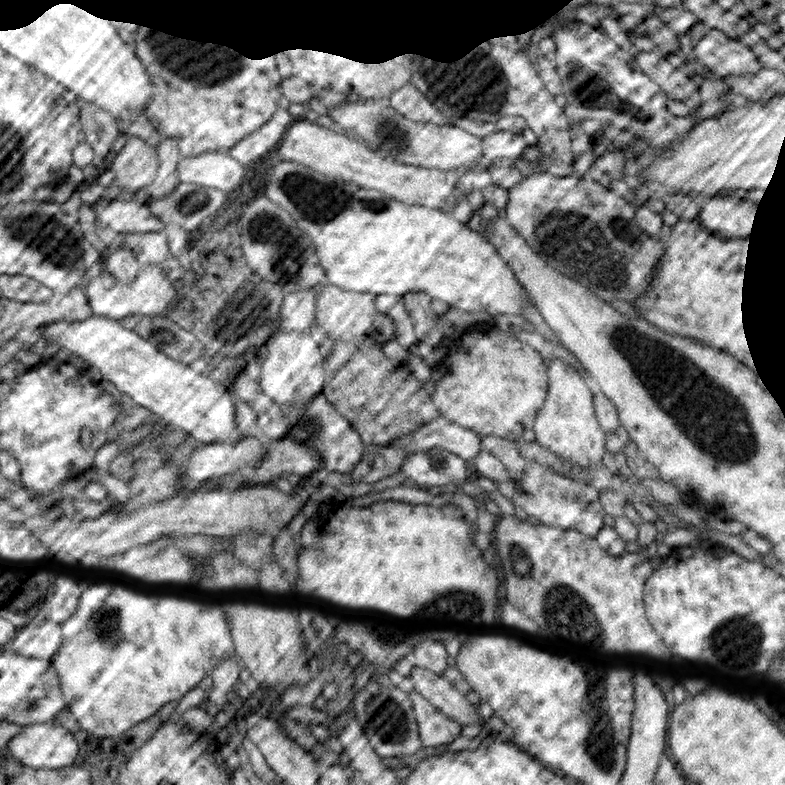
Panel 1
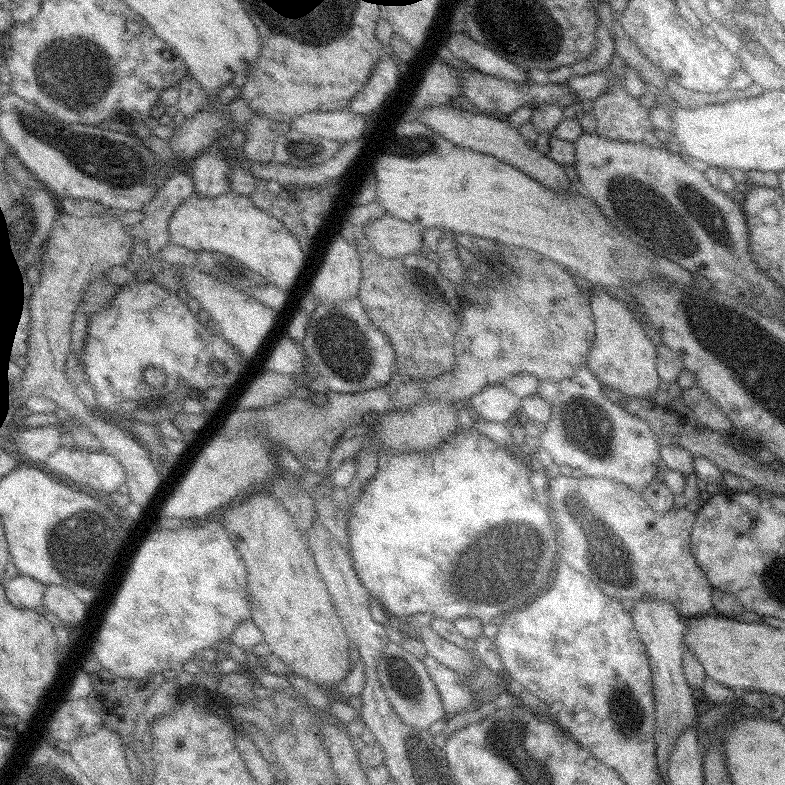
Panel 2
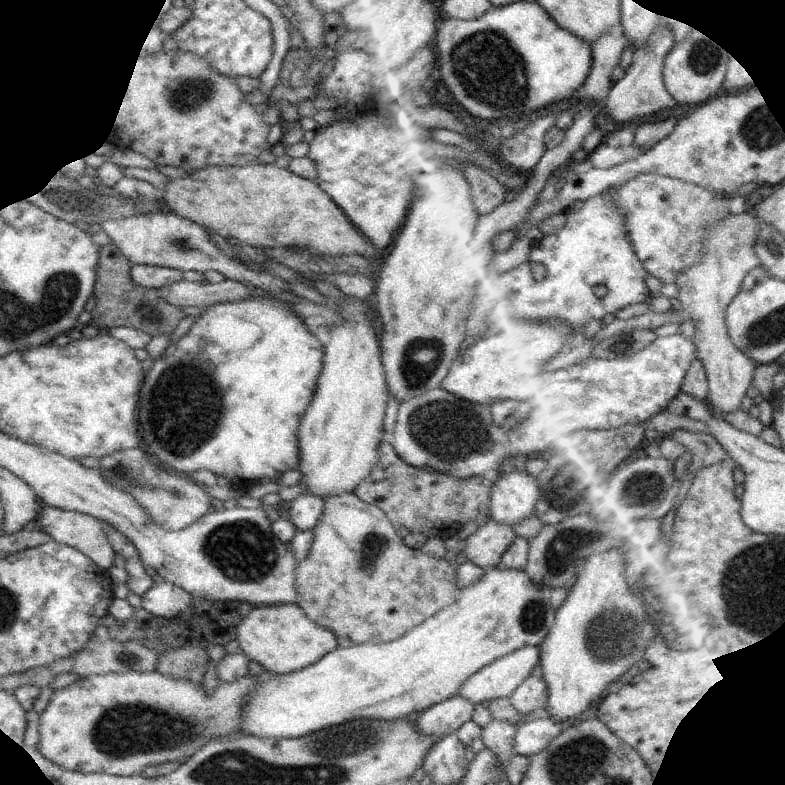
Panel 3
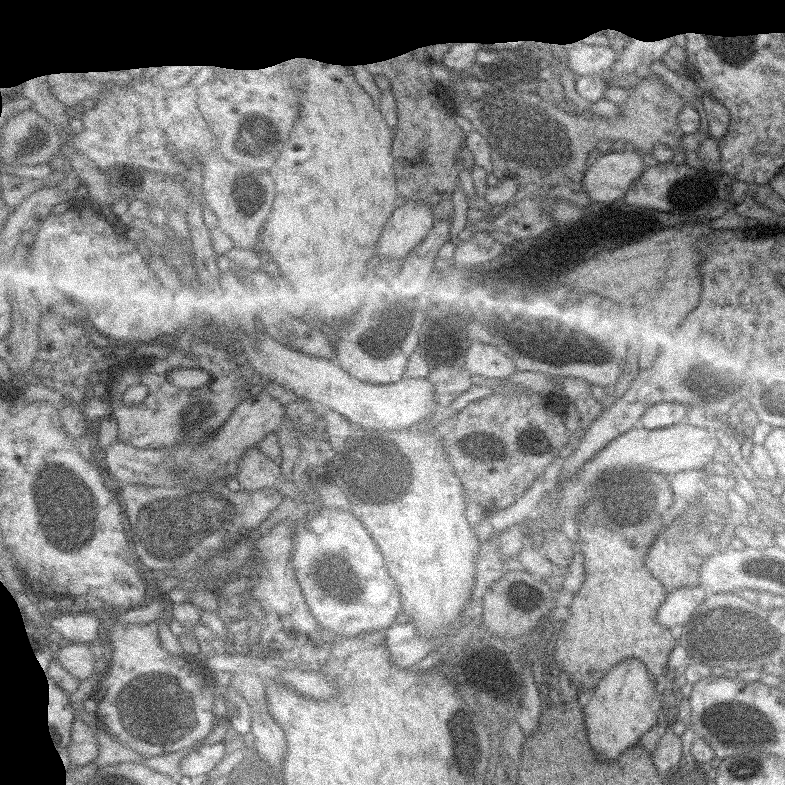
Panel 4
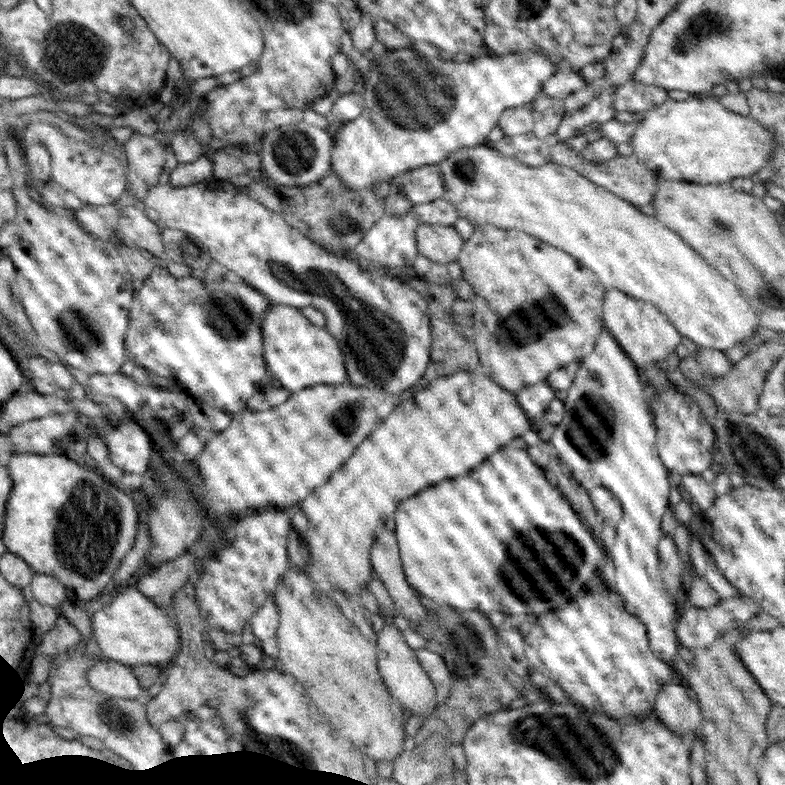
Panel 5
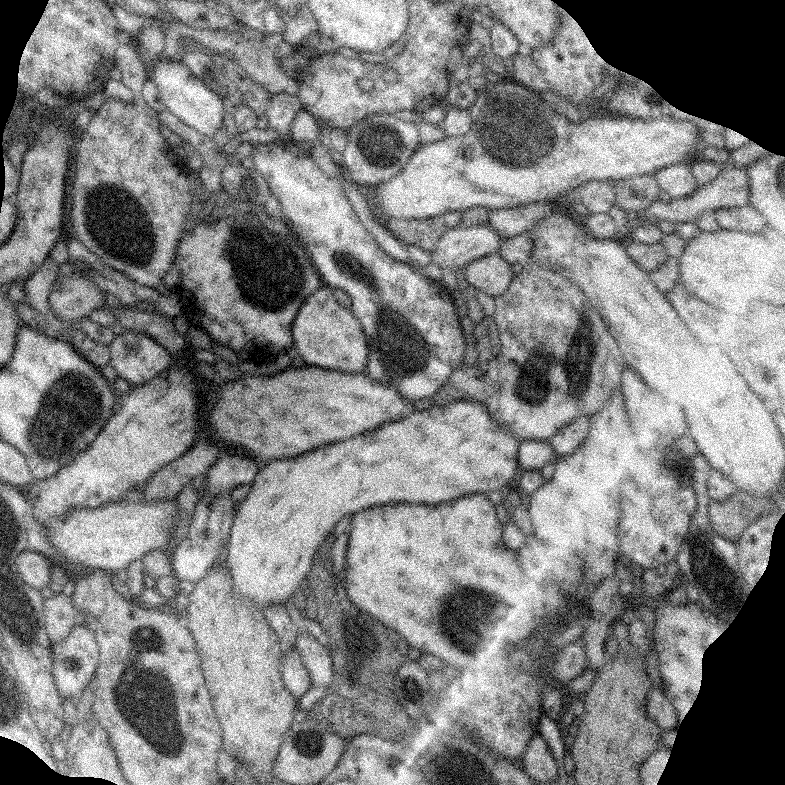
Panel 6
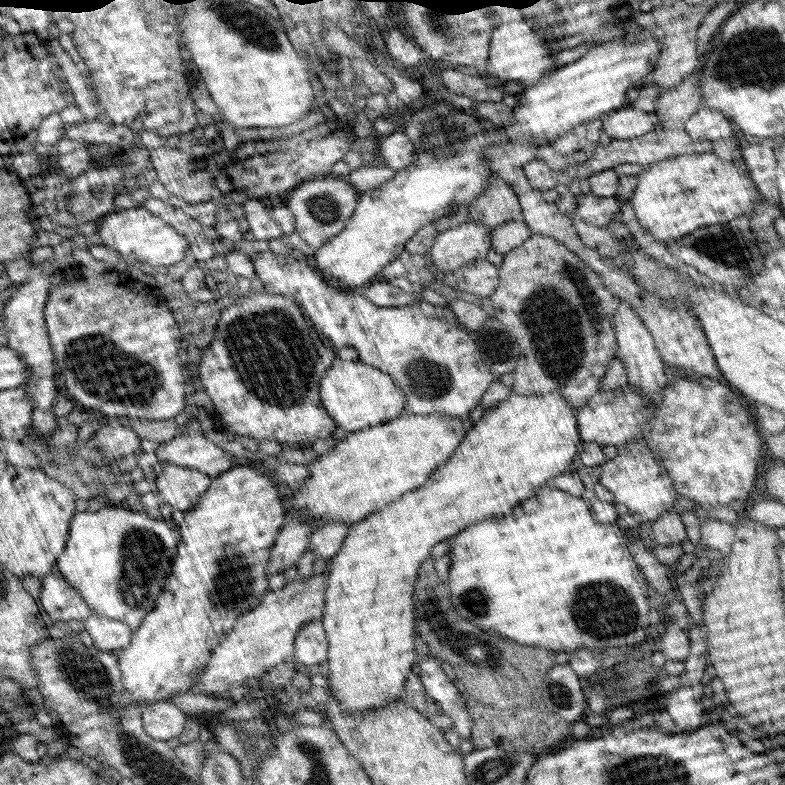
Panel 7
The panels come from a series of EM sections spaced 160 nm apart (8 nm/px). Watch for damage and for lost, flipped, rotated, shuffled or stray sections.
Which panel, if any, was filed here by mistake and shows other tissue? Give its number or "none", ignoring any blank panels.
4

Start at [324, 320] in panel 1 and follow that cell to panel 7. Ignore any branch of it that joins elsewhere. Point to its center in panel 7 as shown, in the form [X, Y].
[479, 277]

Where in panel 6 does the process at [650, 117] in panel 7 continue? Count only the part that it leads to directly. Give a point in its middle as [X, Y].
[676, 180]

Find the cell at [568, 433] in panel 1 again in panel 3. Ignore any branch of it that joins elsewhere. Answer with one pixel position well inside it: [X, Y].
[282, 638]

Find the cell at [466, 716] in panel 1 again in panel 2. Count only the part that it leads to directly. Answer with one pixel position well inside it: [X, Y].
[460, 662]

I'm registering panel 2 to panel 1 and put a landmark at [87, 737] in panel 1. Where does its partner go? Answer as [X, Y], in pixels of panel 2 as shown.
[91, 679]

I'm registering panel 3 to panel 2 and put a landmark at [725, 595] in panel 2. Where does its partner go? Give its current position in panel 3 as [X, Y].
[27, 543]

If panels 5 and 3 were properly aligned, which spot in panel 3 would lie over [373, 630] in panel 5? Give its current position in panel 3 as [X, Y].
[233, 252]

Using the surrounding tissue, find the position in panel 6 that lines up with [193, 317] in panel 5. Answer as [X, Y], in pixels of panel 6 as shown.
[229, 258]

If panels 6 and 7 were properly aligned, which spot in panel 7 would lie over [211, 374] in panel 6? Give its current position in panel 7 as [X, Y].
[252, 477]

